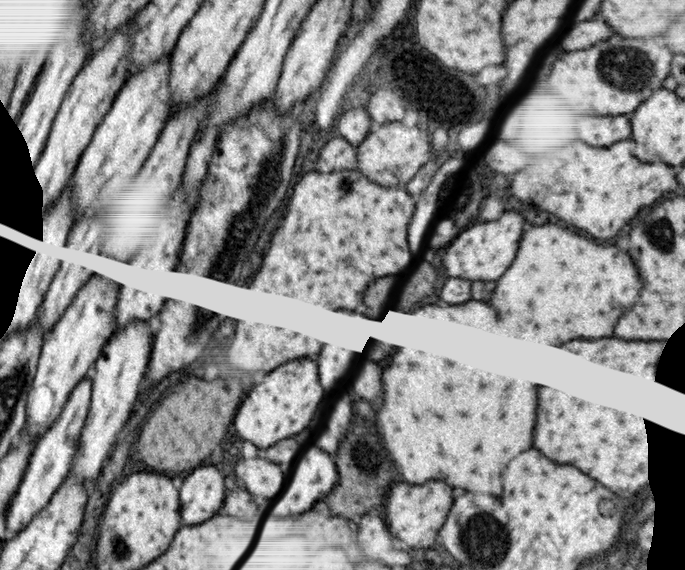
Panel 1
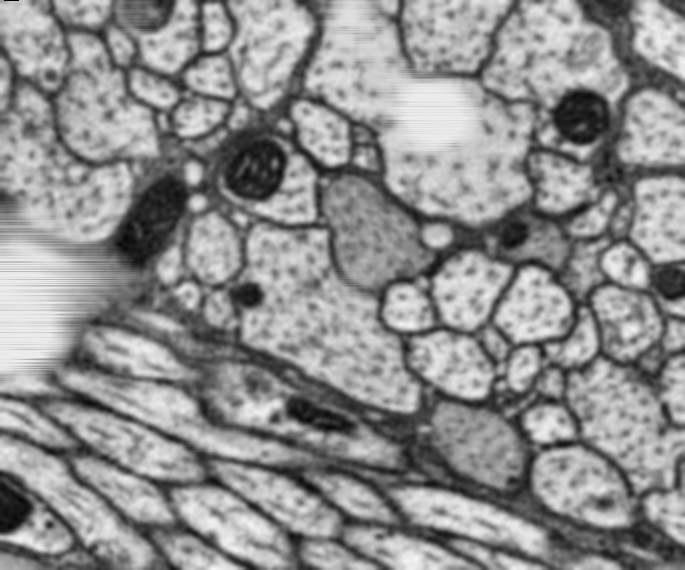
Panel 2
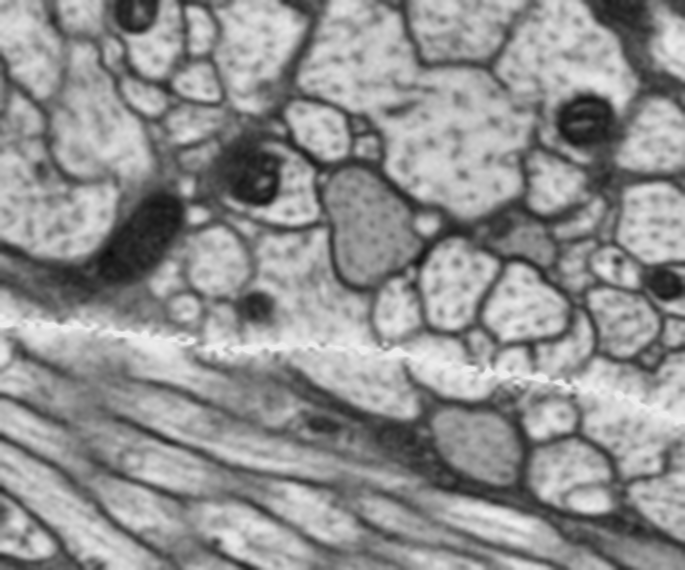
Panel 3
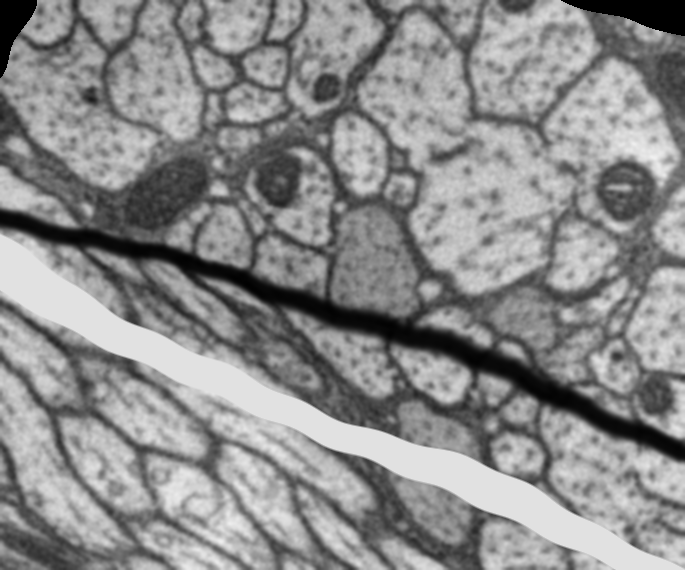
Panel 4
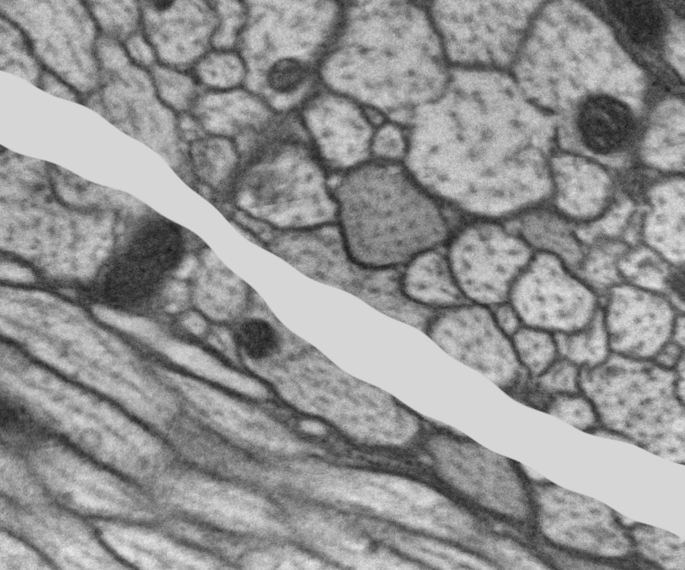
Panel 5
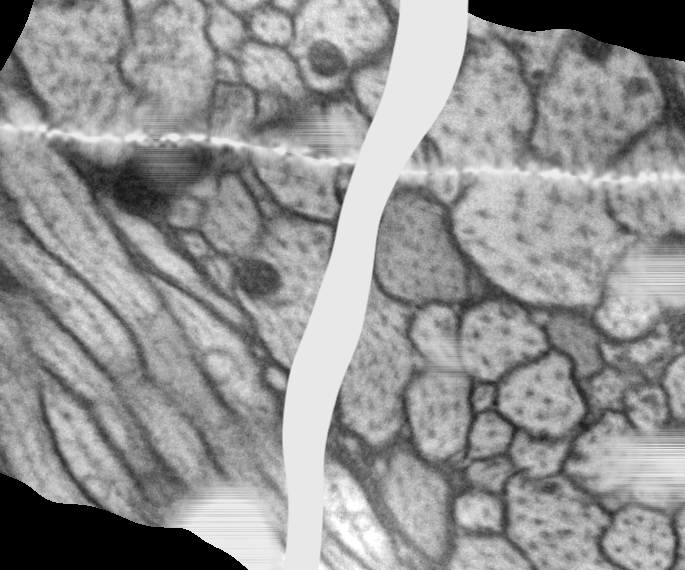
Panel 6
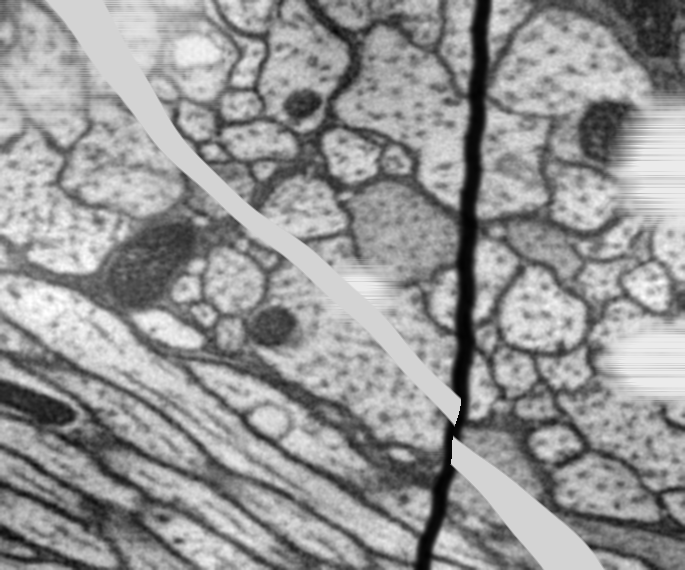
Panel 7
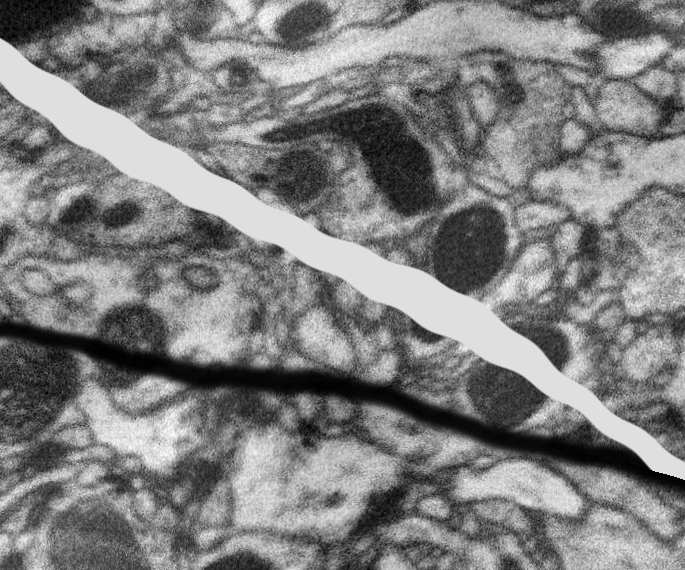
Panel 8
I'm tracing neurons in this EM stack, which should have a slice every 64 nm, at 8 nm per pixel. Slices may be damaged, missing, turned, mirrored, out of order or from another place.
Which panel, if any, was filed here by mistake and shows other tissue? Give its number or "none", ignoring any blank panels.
8

